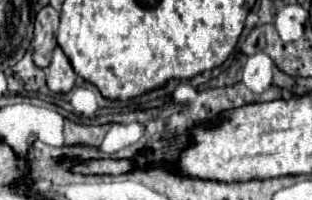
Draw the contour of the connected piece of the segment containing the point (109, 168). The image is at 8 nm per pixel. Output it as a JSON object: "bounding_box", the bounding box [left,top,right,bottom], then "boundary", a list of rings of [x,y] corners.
{"bounding_box":[73,160,135,174],"boundary":[[[89,160],[73,168],[73,172],[81,174],[125,174],[135,164],[131,160]]]}

